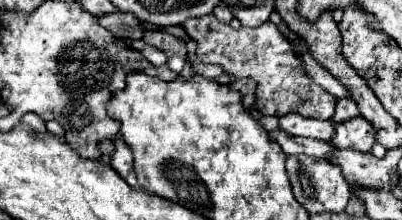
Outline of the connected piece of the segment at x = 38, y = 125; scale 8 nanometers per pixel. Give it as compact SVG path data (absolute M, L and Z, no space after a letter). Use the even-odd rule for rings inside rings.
M32 112L22 116L22 124L28 124L28 126L30 126L34 132L38 132L38 134L46 134L46 126L44 126L44 120L42 120L40 116L34 116Z

